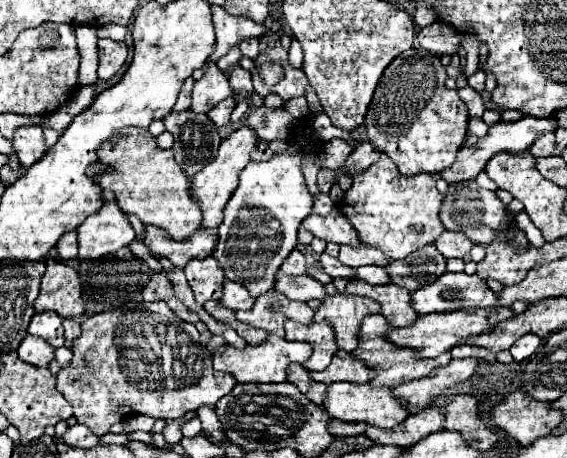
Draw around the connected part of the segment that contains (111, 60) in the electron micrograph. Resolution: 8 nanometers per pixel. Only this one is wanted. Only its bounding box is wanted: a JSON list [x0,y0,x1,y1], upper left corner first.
[99,39,127,79]

